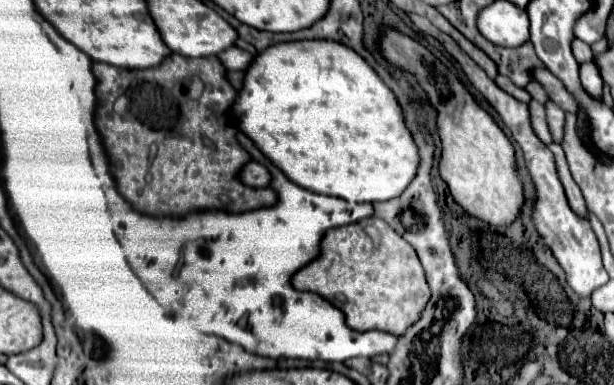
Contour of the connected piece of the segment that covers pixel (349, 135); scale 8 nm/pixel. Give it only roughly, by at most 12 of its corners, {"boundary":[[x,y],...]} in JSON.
{"boundary":[[333,40],[269,46],[239,130],[283,174],[397,198],[417,146],[375,70]]}

